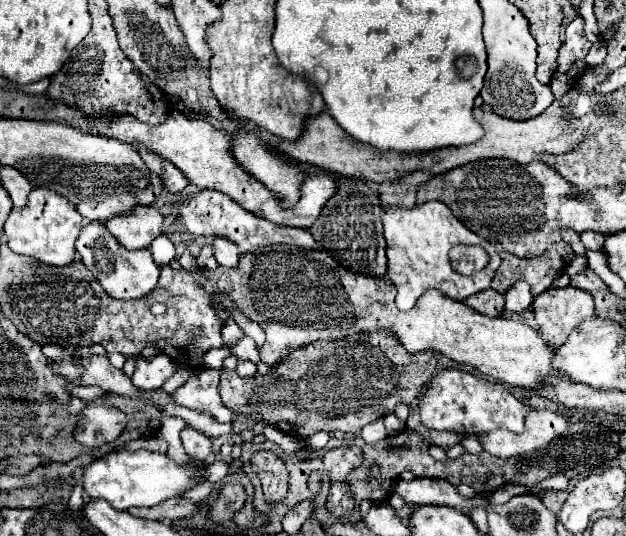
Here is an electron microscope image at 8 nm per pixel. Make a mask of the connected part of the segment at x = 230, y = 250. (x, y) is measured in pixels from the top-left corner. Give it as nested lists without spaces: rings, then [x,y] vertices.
[[[216,237],[214,243],[212,243],[212,249],[214,249],[214,257],[220,265],[226,265],[226,267],[236,267],[238,263],[238,255],[240,255],[240,249],[236,249],[236,245],[224,237]]]

